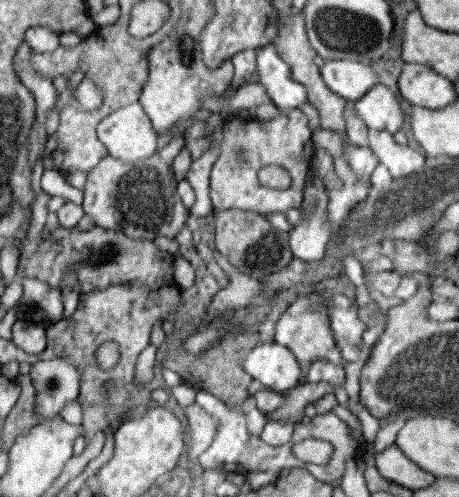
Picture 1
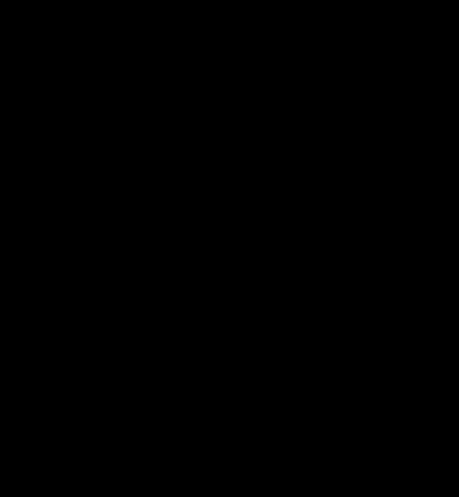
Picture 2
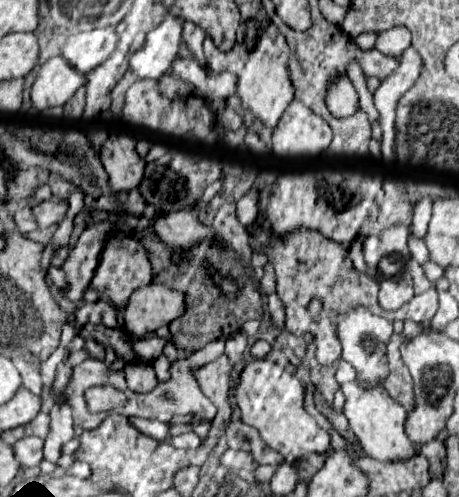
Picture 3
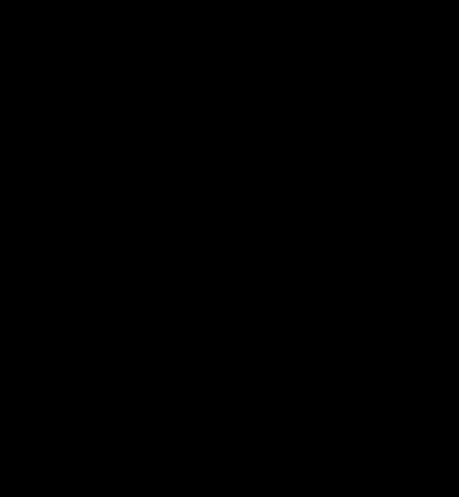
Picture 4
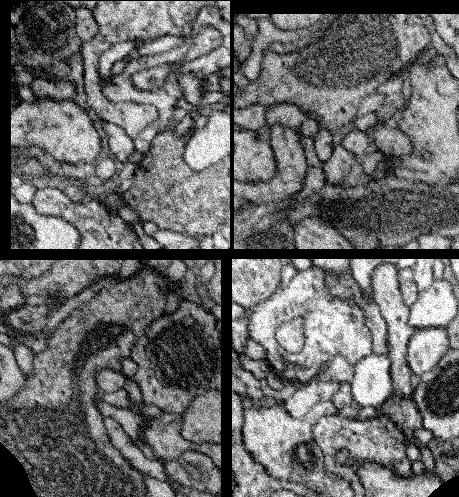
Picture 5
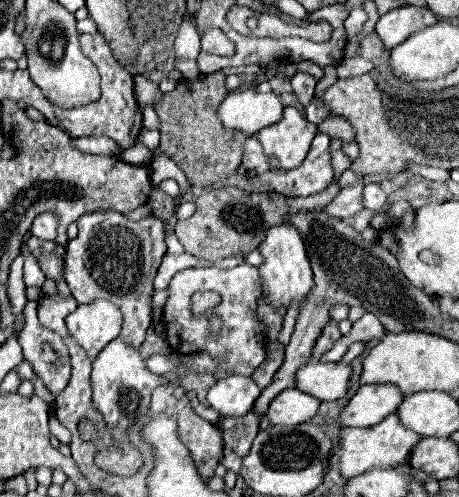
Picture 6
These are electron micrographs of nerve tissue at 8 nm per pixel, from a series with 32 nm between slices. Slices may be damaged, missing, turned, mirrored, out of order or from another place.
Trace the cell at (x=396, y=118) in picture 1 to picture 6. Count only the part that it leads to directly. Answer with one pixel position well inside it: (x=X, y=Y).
(x=325, y=380)

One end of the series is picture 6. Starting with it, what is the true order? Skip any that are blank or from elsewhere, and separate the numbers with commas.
6, 5, 3, 1

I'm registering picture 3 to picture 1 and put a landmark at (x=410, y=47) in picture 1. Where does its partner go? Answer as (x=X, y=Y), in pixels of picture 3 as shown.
(x=27, y=15)

